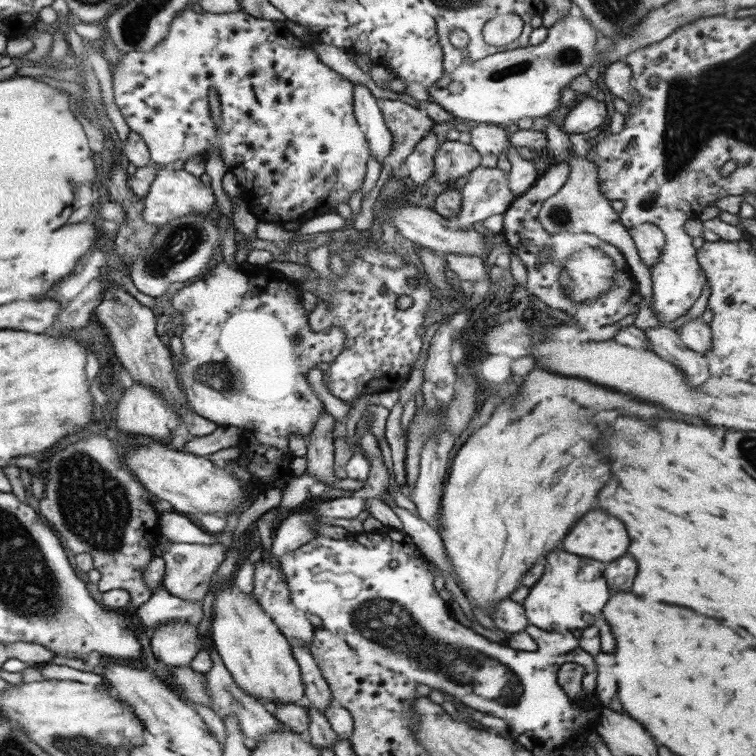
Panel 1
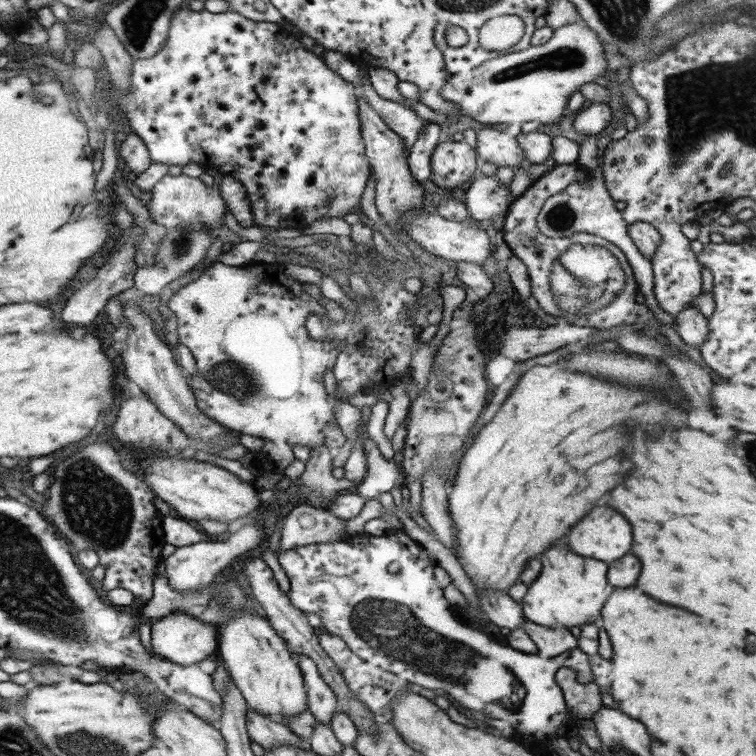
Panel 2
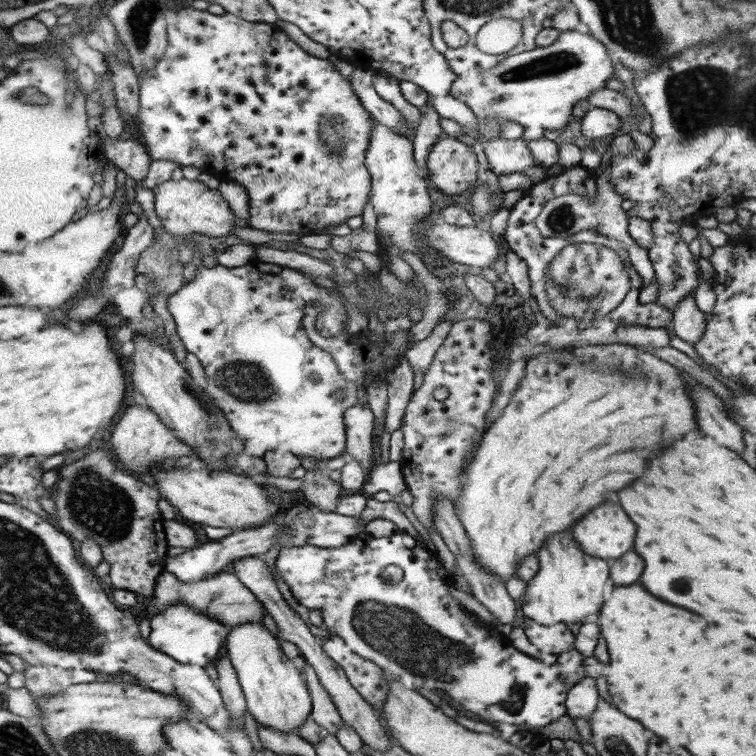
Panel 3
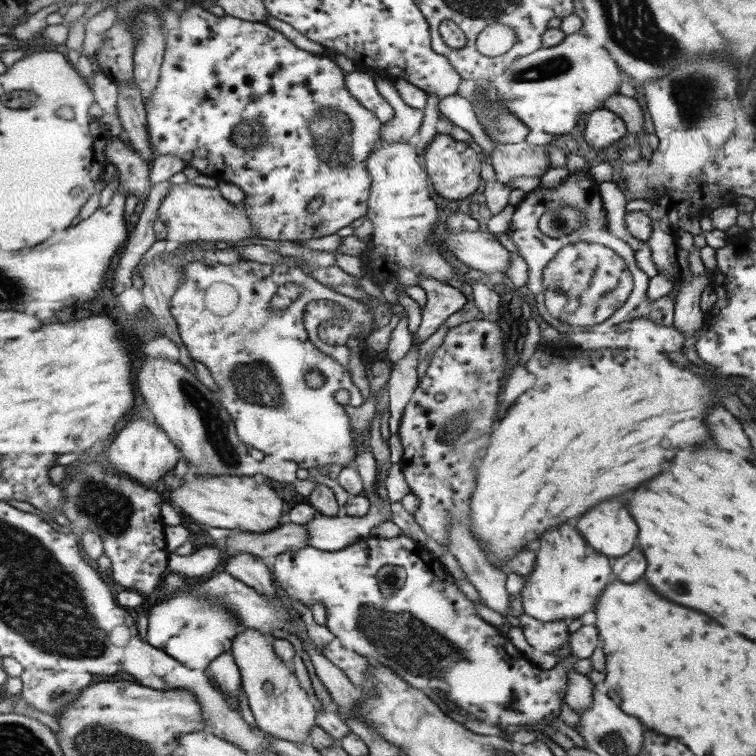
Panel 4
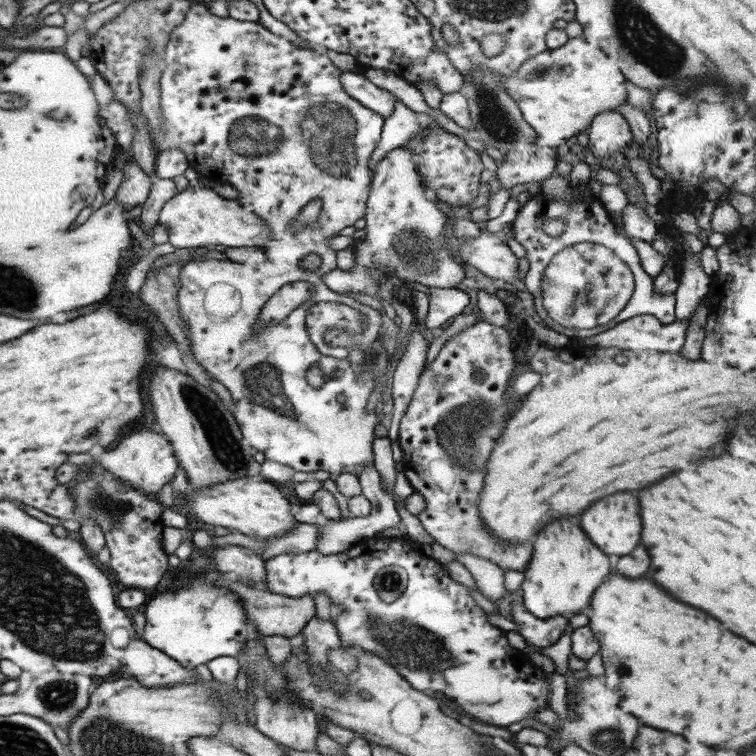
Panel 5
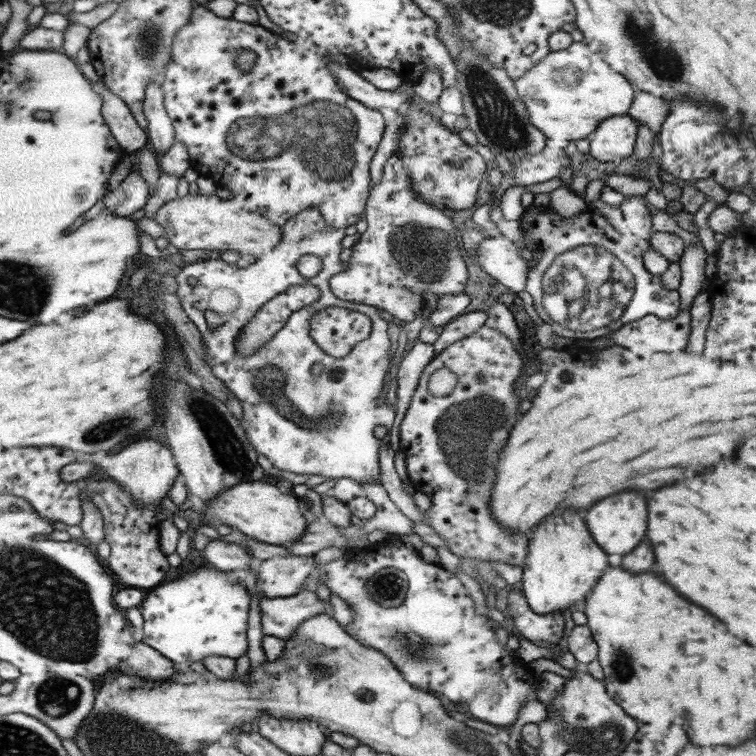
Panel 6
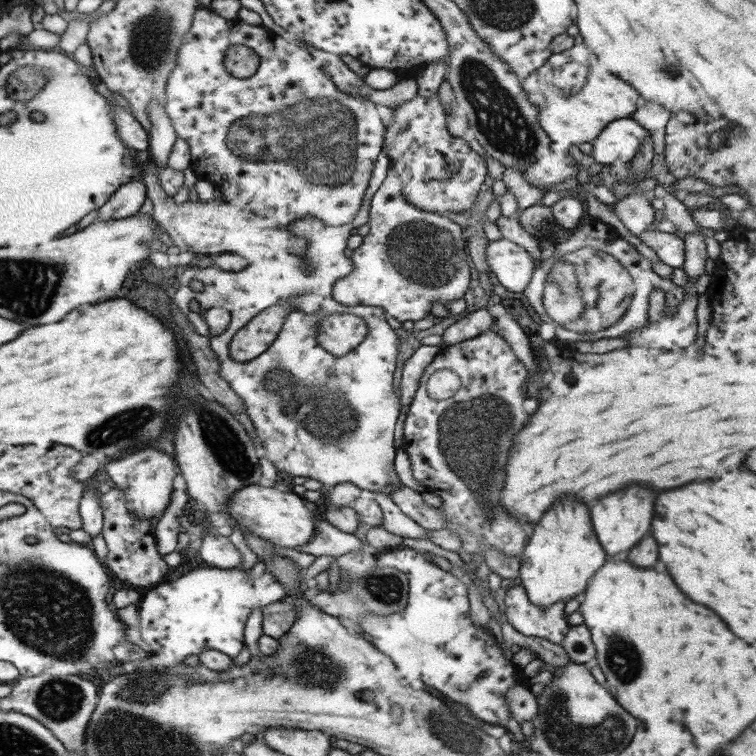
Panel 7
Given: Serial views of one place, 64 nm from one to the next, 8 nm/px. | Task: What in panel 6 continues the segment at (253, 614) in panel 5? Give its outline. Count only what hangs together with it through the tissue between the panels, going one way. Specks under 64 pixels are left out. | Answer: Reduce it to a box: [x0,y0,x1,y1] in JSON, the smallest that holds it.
[259,588,333,639]

